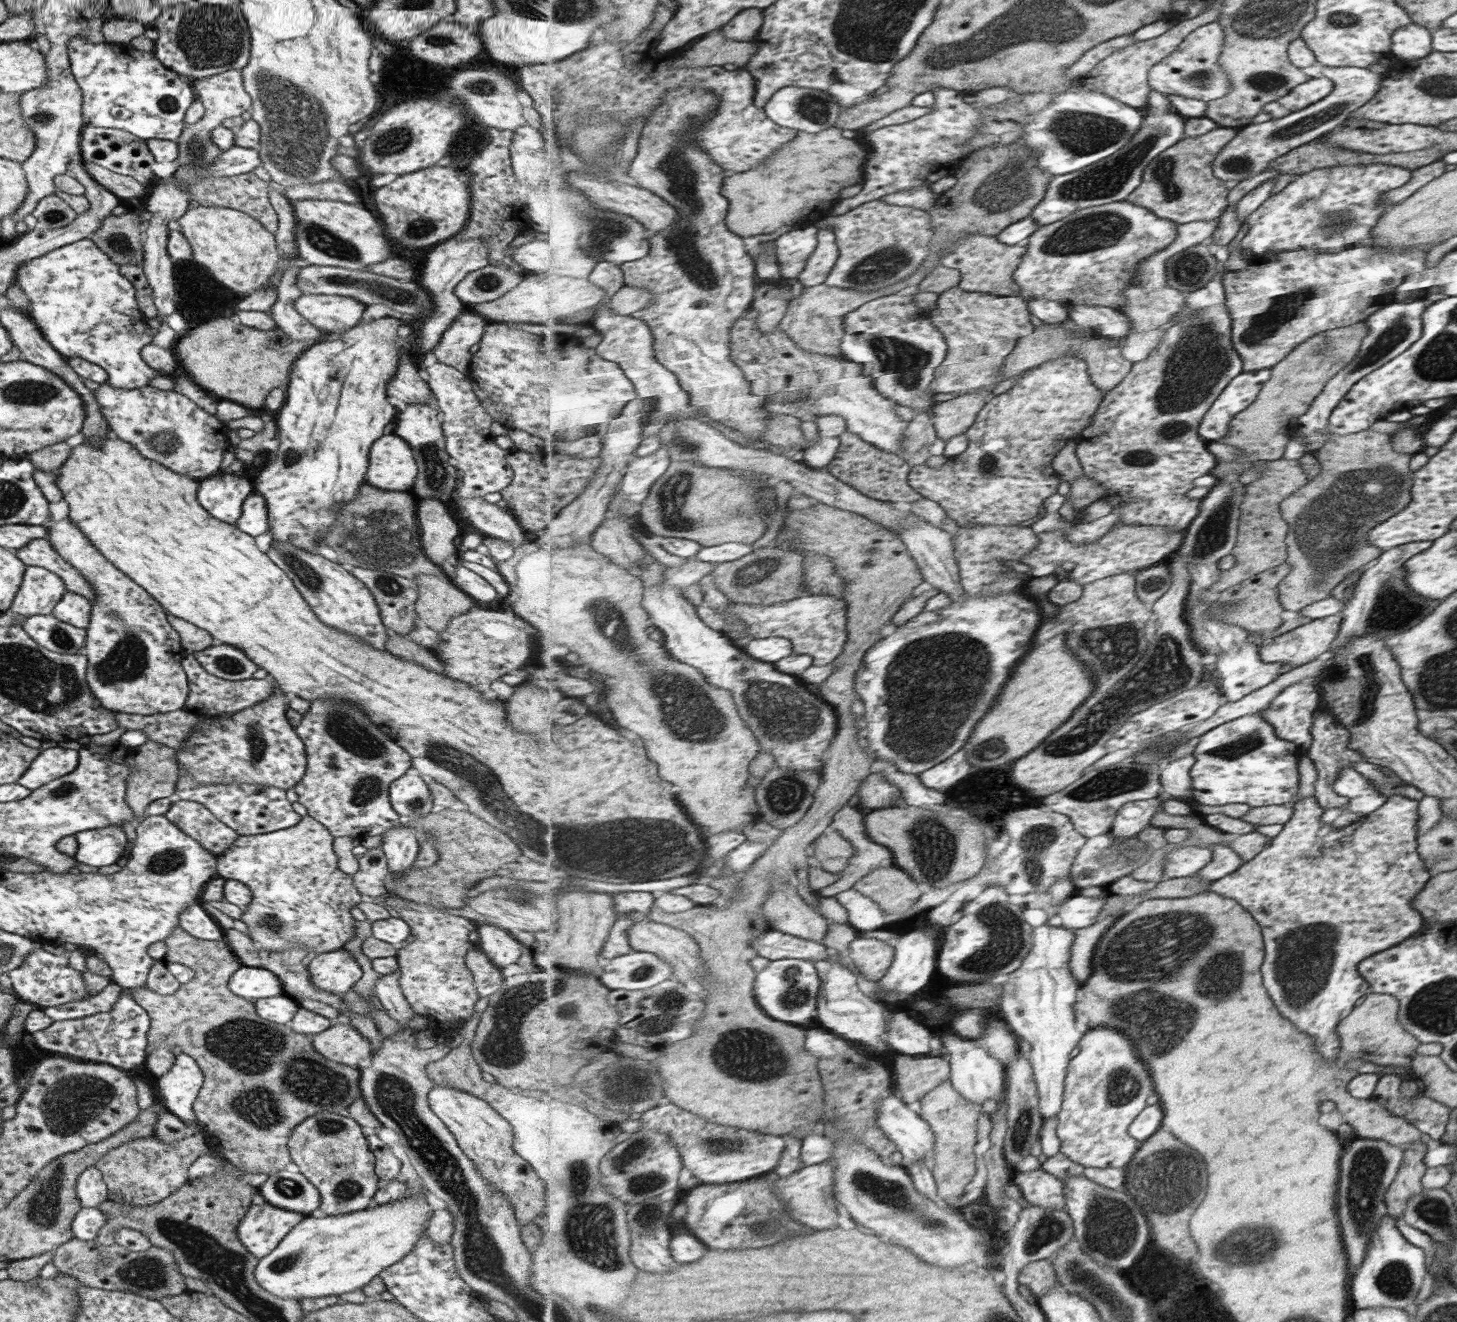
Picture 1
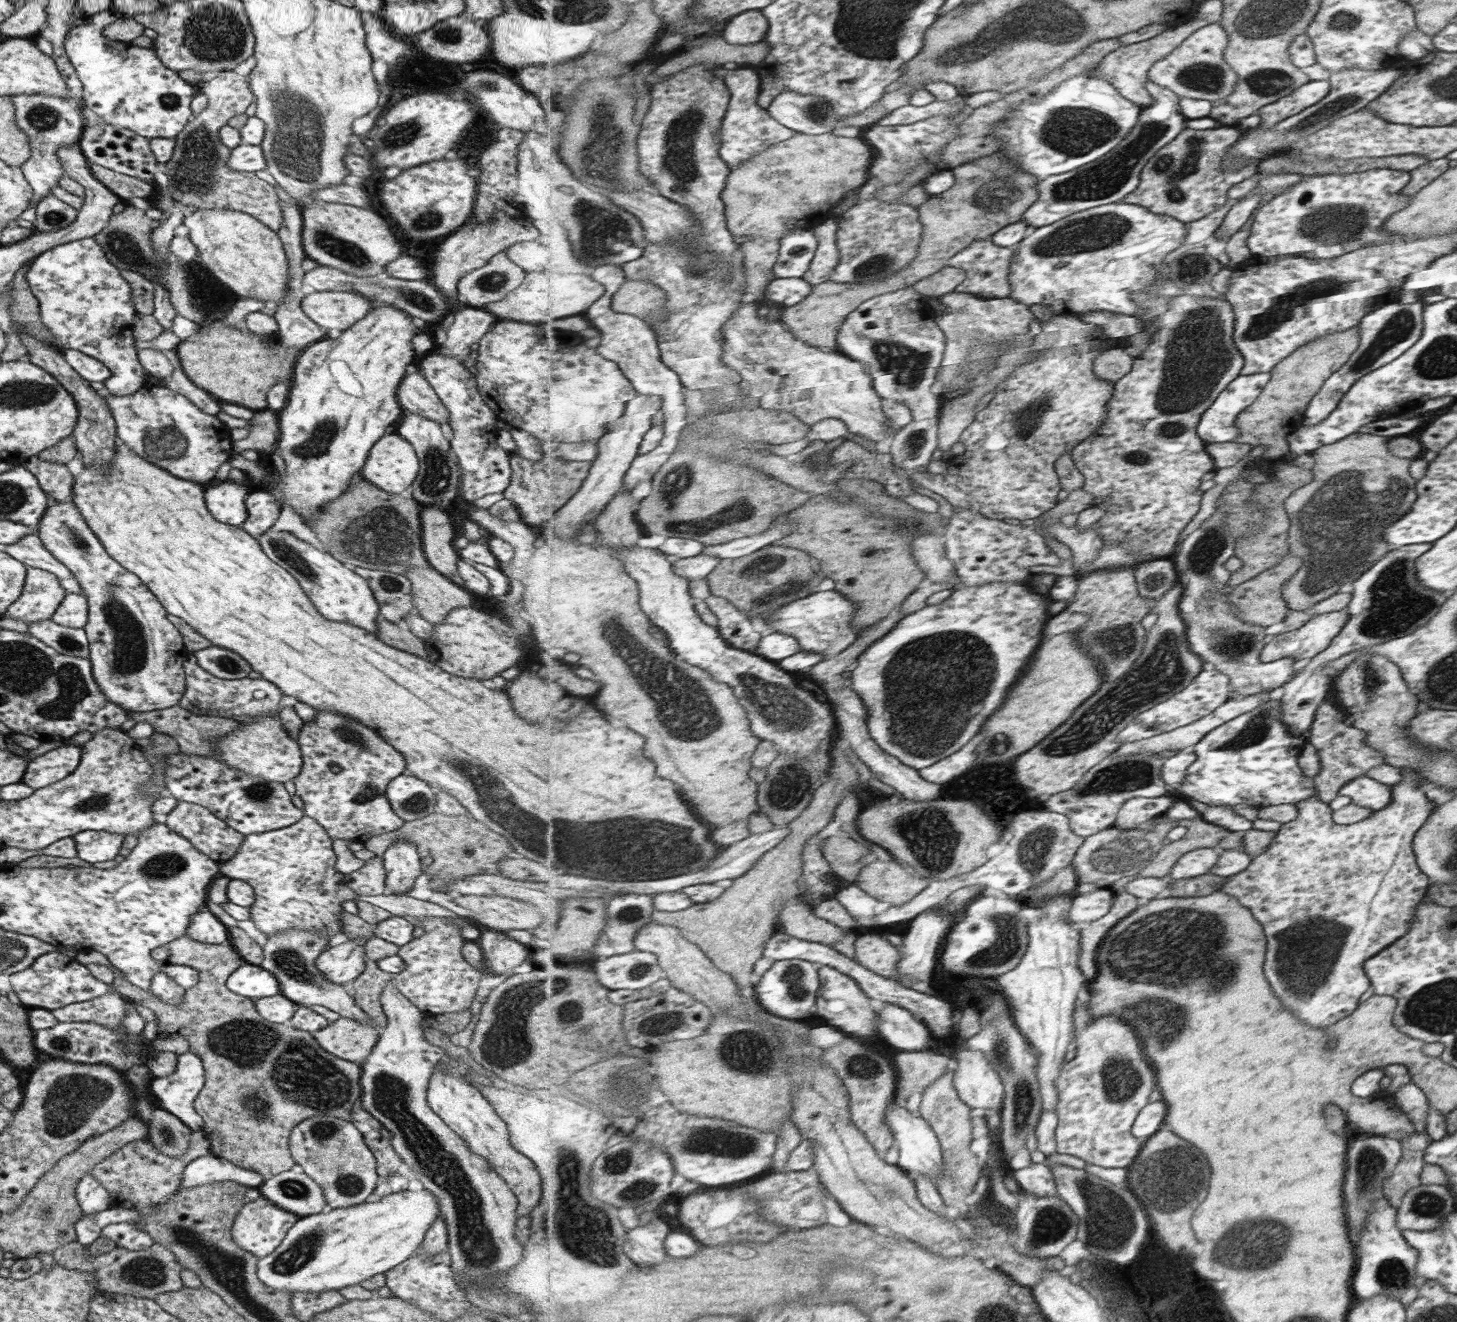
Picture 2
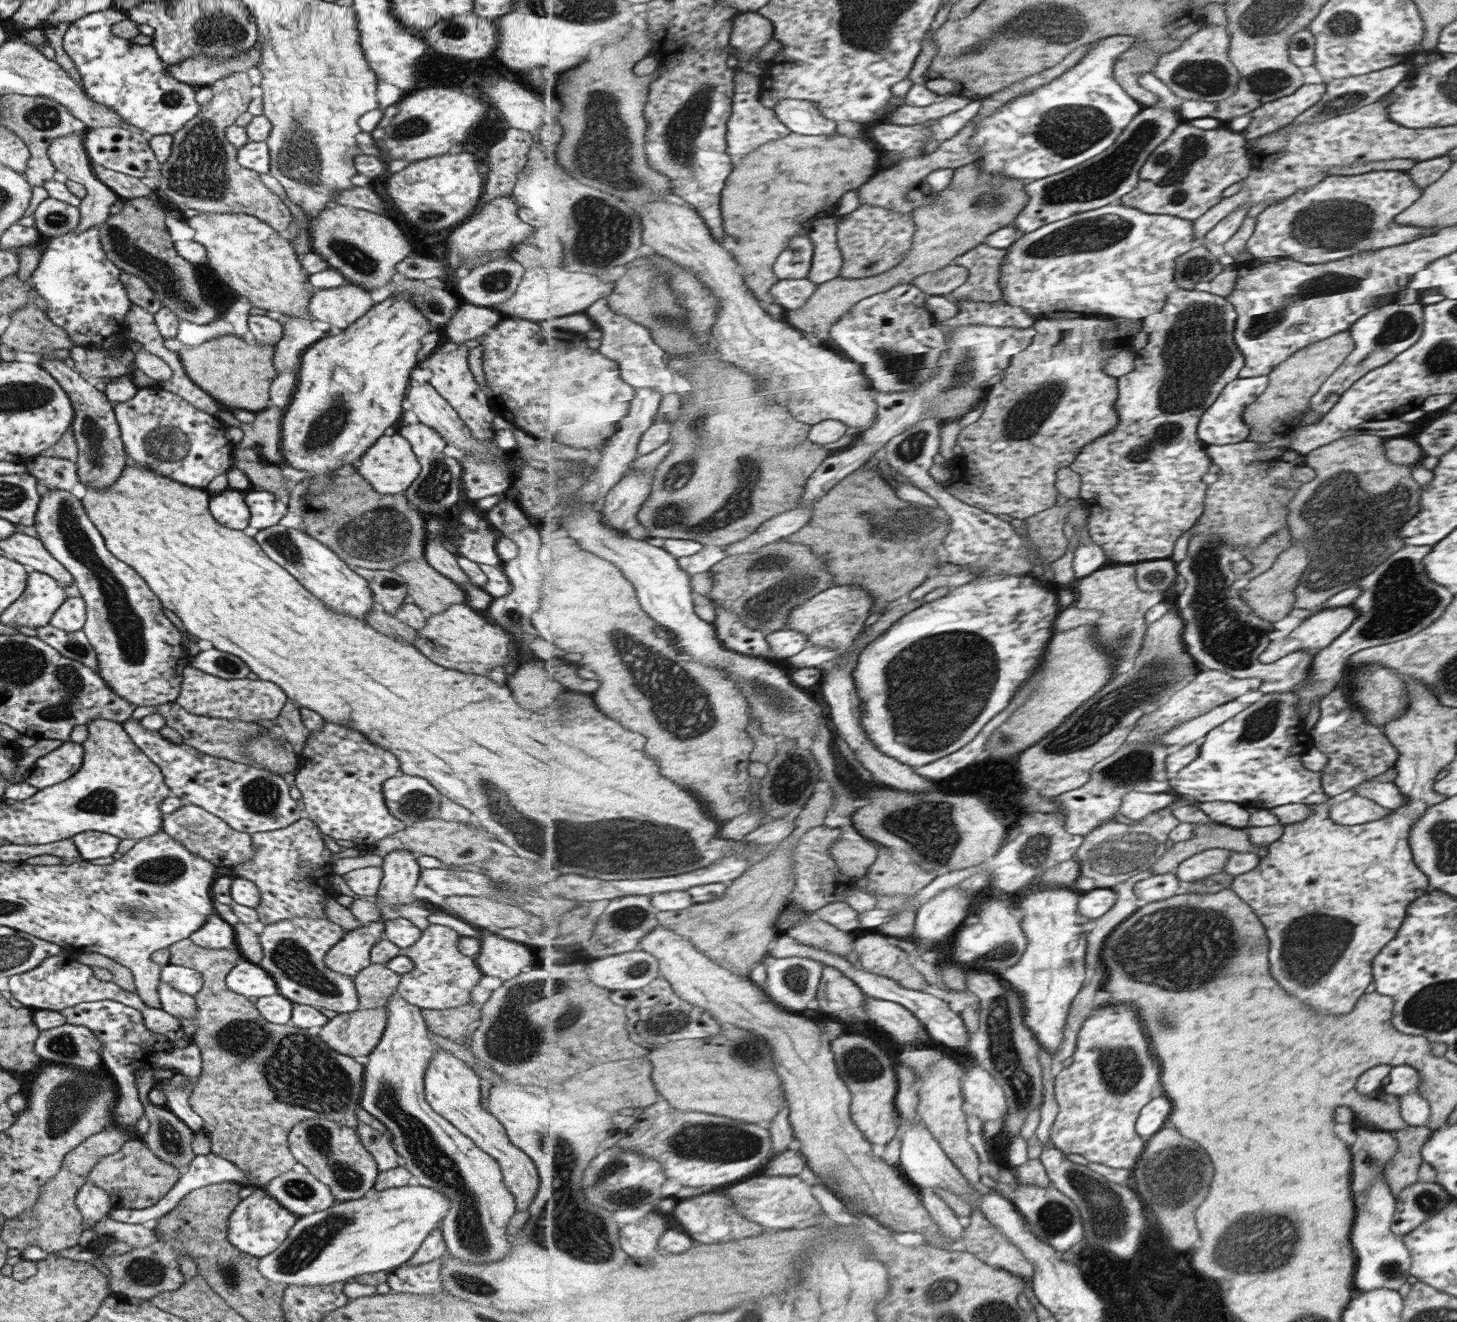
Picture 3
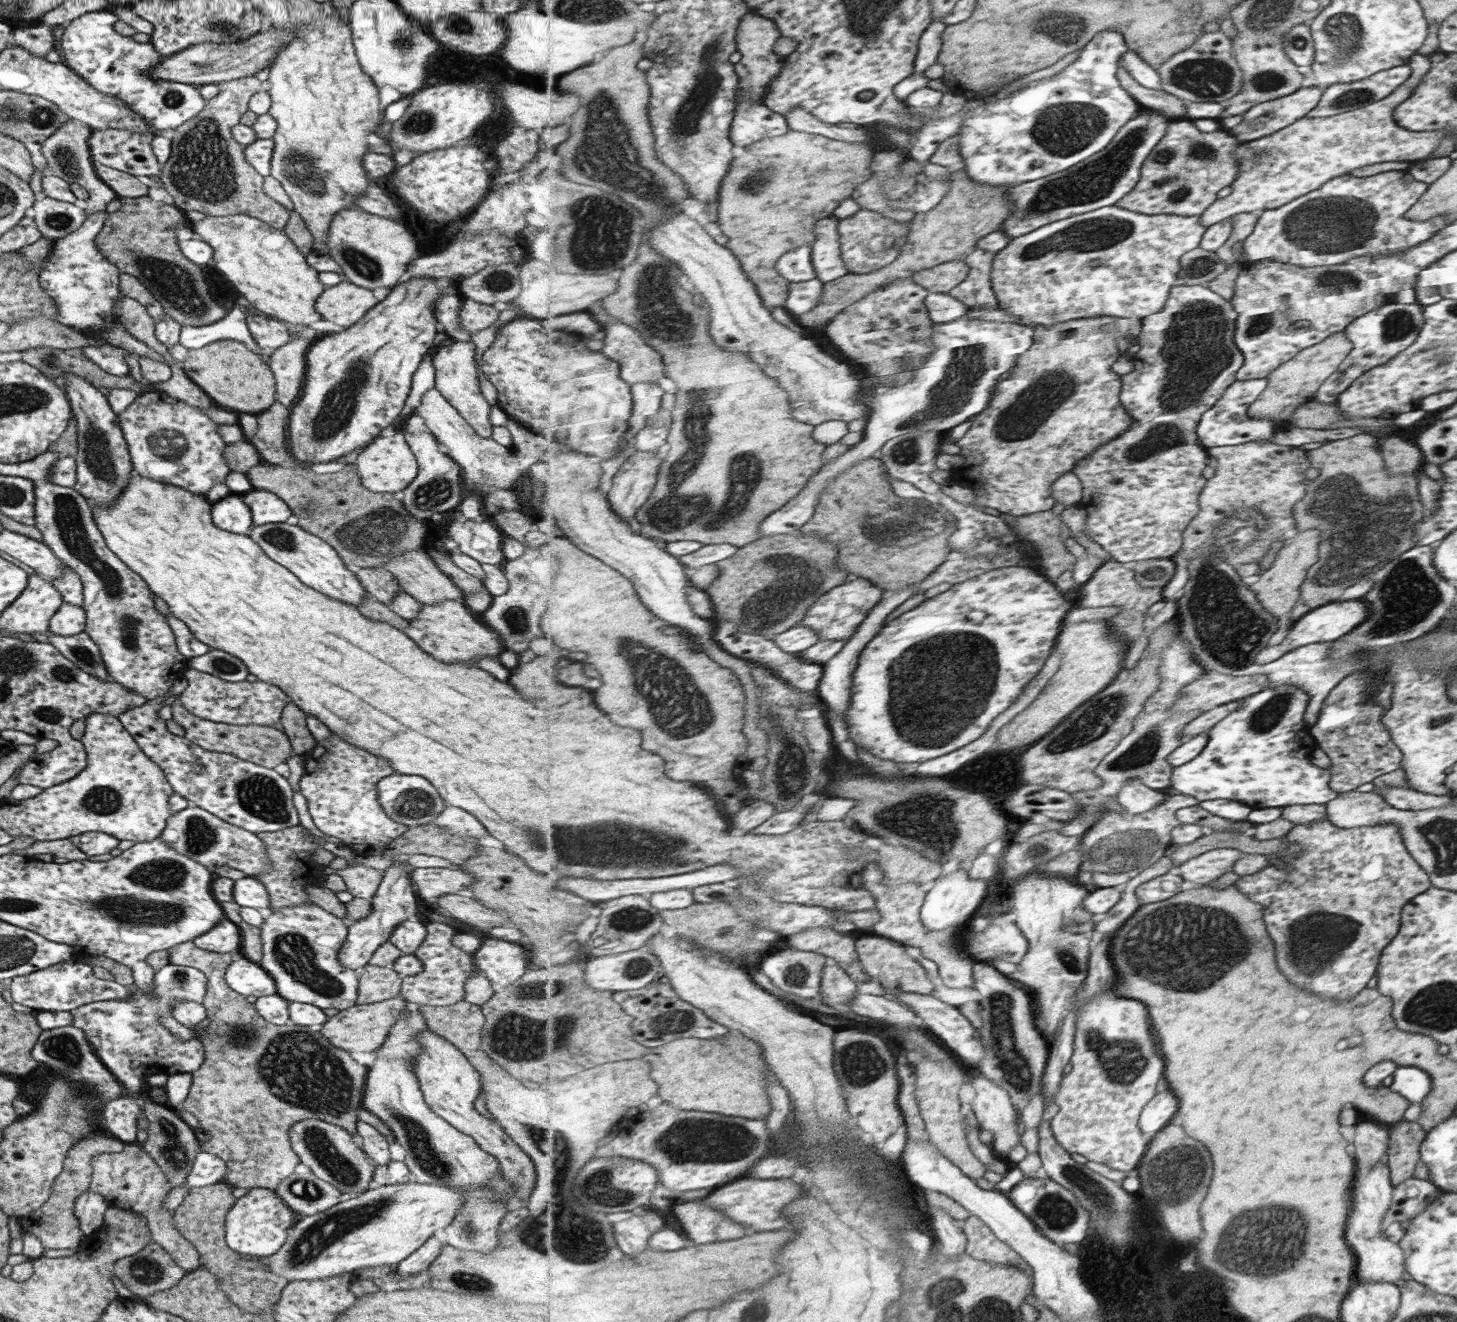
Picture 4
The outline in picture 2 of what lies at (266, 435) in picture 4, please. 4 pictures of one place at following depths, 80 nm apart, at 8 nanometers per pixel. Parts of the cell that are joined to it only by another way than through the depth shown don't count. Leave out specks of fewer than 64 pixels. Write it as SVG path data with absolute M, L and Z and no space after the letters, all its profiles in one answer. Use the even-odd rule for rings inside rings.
M268 410L255 411L251 425L248 425L246 437L241 440L234 440L231 444L232 454L239 454L245 450L255 450L270 455L276 449L278 439L277 412Z

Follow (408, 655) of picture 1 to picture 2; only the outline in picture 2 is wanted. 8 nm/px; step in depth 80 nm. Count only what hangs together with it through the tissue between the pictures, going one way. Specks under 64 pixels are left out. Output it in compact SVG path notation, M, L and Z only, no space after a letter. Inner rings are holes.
M381 615L376 619L376 636L383 644L388 644L397 650L408 652L429 662L426 646L423 640L417 638L409 629L401 624L385 620Z

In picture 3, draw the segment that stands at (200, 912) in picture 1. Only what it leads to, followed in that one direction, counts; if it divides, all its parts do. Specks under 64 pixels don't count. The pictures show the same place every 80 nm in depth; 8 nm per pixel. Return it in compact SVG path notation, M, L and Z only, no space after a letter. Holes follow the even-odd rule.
M210 914L205 924L189 935L191 943L203 948L236 949L232 930L232 922L224 920L217 914Z

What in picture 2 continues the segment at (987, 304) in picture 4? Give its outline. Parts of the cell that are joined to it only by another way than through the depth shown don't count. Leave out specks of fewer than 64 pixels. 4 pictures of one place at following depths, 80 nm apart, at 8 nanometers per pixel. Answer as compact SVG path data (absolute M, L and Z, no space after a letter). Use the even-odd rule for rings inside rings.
M990 239L975 240L964 251L948 260L948 264L962 268L967 273L965 282L960 284L957 292L968 292L981 297L1007 298L1012 294L1010 274L1012 260L1015 259L1018 247L1003 247Z

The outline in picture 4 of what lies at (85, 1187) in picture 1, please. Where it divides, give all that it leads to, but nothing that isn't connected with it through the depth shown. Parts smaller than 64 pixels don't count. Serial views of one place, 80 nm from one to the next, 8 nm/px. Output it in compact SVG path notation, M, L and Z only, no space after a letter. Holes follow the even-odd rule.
M86 1190L76 1197L73 1205L73 1214L84 1237L97 1230L102 1222L102 1216L108 1203L96 1192Z

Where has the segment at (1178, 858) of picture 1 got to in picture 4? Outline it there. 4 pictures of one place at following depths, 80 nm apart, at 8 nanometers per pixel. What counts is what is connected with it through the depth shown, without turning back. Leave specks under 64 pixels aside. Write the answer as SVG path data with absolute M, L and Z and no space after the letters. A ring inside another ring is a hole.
M1217 848L1178 866L1176 871L1188 885L1205 886L1232 871L1242 855L1242 852L1232 848Z

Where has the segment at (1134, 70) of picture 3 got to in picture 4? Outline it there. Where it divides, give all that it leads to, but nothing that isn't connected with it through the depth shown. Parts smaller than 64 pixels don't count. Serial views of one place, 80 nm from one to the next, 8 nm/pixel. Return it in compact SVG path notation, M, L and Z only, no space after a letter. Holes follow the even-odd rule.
M1122 63L1118 77L1121 84L1140 101L1146 110L1156 109L1165 116L1171 116L1176 120L1185 118L1185 114L1188 114L1187 102L1167 92L1151 91L1150 88L1145 87L1134 78L1132 73L1122 66Z

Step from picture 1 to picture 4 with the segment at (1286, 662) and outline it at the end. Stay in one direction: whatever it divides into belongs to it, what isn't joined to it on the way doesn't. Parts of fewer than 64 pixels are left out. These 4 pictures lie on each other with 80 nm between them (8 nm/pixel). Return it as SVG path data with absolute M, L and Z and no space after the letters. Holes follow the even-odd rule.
M1361 599L1329 601L1323 606L1310 609L1301 617L1299 617L1288 630L1287 635L1279 644L1273 646L1265 646L1258 650L1254 656L1256 665L1264 665L1277 660L1283 656L1285 652L1293 650L1298 646L1305 644L1315 644L1315 642L1333 642L1343 635L1351 632L1360 622L1363 622L1368 615L1368 604Z

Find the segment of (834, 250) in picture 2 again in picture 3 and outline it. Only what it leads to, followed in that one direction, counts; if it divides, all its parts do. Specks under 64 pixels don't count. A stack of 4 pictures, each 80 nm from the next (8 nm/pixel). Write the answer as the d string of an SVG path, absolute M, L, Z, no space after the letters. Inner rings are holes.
M821 217L814 221L809 237L814 244L812 269L808 278L820 285L841 274L844 256L838 245L838 217Z

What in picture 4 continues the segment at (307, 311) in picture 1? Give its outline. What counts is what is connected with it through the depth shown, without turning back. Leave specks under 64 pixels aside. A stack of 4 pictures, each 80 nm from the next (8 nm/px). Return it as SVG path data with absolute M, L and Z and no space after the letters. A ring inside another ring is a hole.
M343 279L339 284L324 289L315 299L314 307L323 320L347 328L377 303L370 290Z

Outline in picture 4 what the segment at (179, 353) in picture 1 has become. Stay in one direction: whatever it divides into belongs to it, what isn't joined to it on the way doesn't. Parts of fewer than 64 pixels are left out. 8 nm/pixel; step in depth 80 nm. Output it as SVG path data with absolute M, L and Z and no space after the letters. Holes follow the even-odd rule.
M219 340L198 349L188 349L187 357L180 365L189 380L220 408L231 410L236 414L248 413L256 416L274 403L274 381L269 365L261 361L257 353L251 352L243 343L236 340Z

